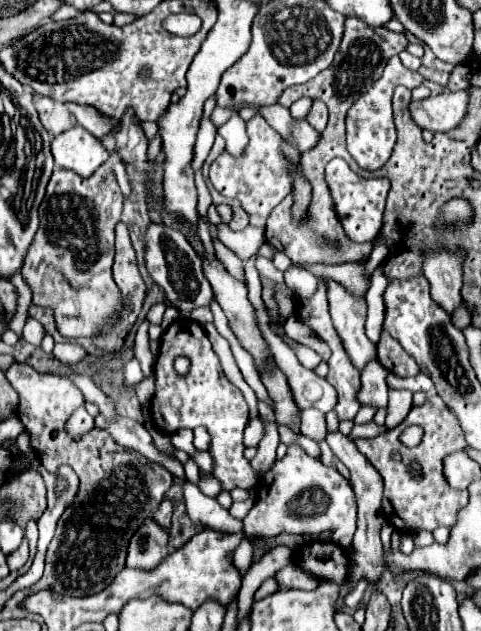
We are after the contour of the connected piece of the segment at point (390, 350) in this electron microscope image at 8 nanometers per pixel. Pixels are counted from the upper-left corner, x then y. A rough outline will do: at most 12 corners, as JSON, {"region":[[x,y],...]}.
{"region":[[388,332],[378,348],[380,364],[400,378],[420,374],[414,358]]}

